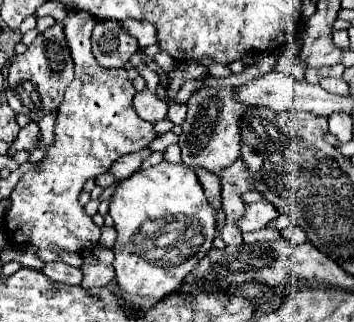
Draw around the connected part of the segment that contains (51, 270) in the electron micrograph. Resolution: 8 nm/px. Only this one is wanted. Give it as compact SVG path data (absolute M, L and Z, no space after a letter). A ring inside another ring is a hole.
M46 263L40 271L46 273L46 277L50 277L54 281L60 281L60 283L70 283L70 285L82 283L82 271L66 265L66 263Z

